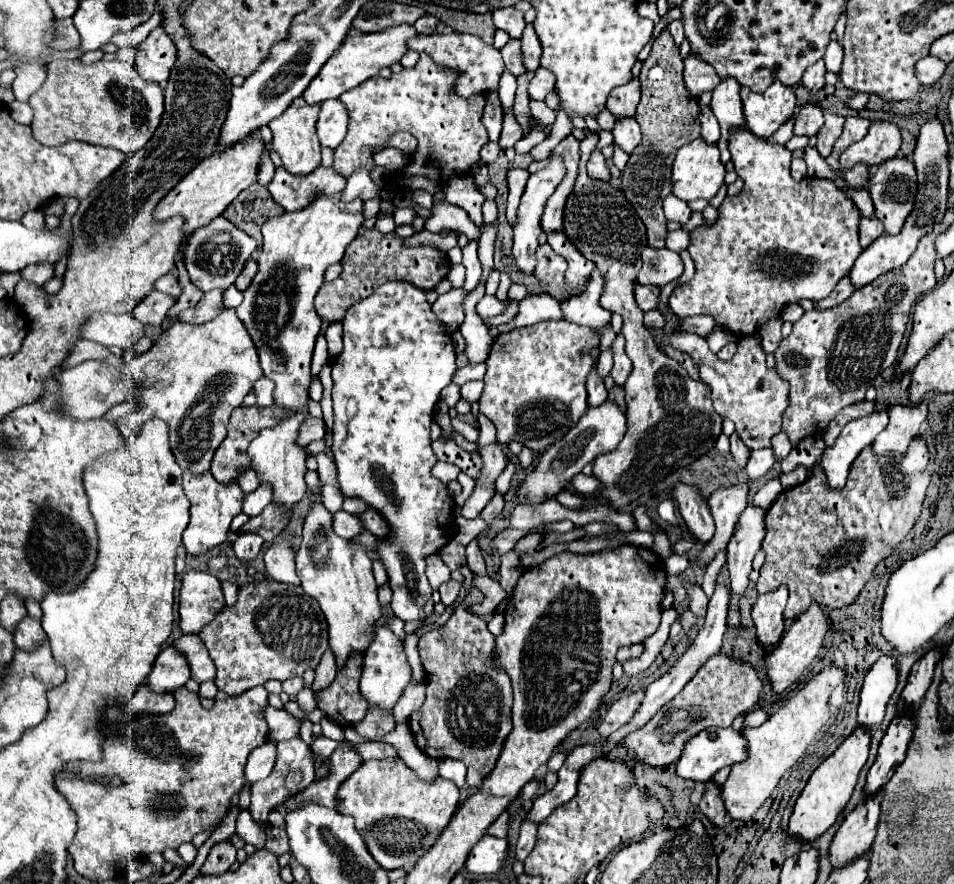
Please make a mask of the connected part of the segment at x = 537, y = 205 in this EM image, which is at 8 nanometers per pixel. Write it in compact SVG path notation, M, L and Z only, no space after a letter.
M551 156L551 164L545 166L543 170L531 174L529 182L527 182L527 188L525 188L525 194L521 198L521 204L517 208L517 220L513 224L513 232L515 232L515 242L513 242L513 256L517 260L517 266L523 270L523 272L529 272L531 274L531 268L535 268L535 248L539 246L539 234L543 232L541 230L541 216L543 216L543 210L547 206L547 200L549 196L555 192L555 188L559 186L559 182L563 180L565 176L565 168L561 164L561 160L557 156Z

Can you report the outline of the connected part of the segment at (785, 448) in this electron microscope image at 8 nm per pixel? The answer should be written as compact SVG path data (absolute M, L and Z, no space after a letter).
M785 432L775 434L775 436L773 436L773 440L771 440L771 448L773 448L775 460L777 460L777 462L779 462L779 460L783 460L783 458L791 452L791 442L789 442L787 434L785 434Z

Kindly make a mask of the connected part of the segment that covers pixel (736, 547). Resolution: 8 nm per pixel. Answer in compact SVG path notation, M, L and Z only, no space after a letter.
M749 502L727 544L727 568L731 574L731 590L733 590L733 600L730 601L727 619L730 627L737 627L739 624L739 596L745 592L747 582L750 581L751 562L757 550L761 548L763 536L765 536L765 510Z

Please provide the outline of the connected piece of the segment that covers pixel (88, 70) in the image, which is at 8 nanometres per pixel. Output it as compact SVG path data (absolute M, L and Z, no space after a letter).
M53 60L47 66L47 80L43 86L29 98L29 104L35 112L31 130L35 140L39 140L45 146L61 146L71 140L81 140L87 144L95 146L107 146L107 148L117 148L131 156L147 140L153 136L161 122L163 114L163 90L155 82L147 82L139 76L135 64L127 62L107 62L99 60L93 64L83 64L81 60Z

